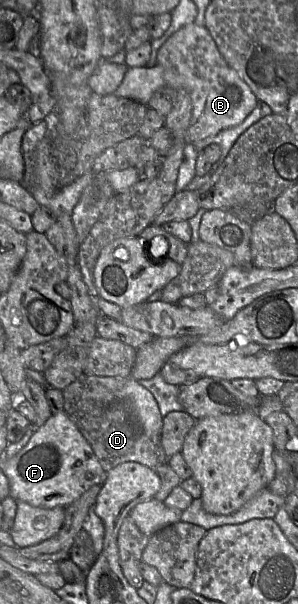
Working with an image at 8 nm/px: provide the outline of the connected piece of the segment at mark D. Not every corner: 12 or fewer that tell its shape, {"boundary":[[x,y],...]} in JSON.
{"boundary":[[83,373],[64,412],[105,472],[168,457],[122,399],[127,378]]}

